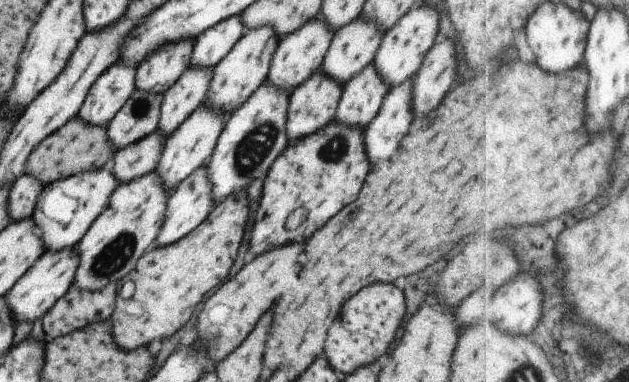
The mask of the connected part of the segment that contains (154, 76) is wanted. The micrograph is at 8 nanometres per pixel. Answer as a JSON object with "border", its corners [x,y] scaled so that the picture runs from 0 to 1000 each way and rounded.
{"border":[[[312,99],[250,123],[216,178],[216,233],[261,243],[302,173]]]}

